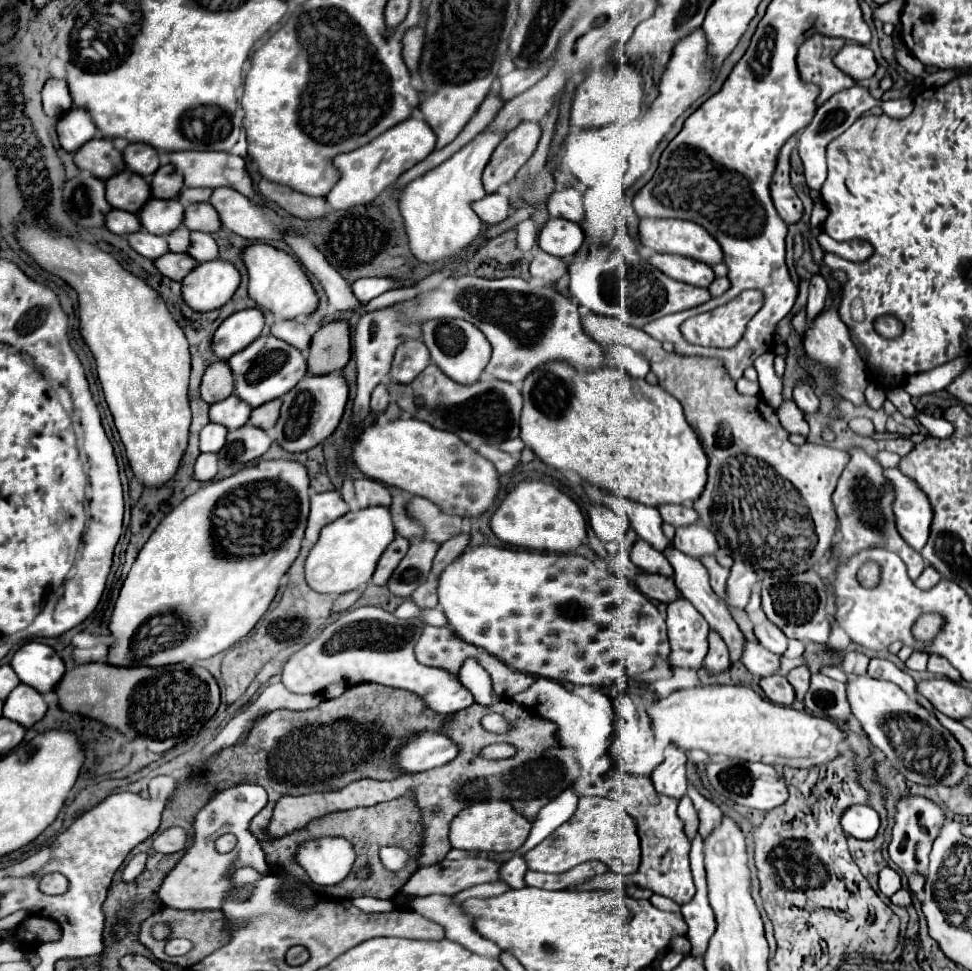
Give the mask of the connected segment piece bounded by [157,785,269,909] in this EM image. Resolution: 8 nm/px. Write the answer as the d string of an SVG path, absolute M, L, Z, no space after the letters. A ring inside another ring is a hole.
M235 785L231 789L217 791L207 805L195 817L195 841L179 859L177 867L173 867L161 883L159 899L167 907L175 909L221 909L223 899L233 891L231 875L239 867L253 867L261 875L269 873L263 849L259 841L249 831L251 819L265 807L267 793L259 785ZM233 833L237 837L237 849L231 853L221 854L215 849L215 839Z

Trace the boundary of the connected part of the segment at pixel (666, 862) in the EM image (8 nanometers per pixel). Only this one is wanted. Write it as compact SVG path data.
M613 769L615 773L601 775L601 787L607 781L609 783L609 797L619 799L623 795L623 803L627 813L637 821L637 831L641 839L641 865L639 871L627 877L627 883L641 885L645 889L651 889L657 895L669 897L675 903L683 905L693 899L695 885L689 869L689 839L683 833L683 823L677 817L677 801L669 799L665 795L659 795L653 789L651 779L647 777L633 777L627 773L621 773L619 769Z

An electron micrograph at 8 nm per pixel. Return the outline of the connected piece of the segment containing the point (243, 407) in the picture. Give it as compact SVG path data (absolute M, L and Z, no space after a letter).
M235 393L211 405L211 411L209 411L209 419L213 423L225 425L229 431L243 427L249 421L249 415L251 415L251 407L243 403Z

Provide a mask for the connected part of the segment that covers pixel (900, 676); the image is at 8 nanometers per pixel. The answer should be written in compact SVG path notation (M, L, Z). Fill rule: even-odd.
M871 659L869 663L869 675L873 679L883 679L883 681L891 681L897 683L909 697L915 699L917 689L915 689L915 681L911 675L907 675L905 671L901 671L899 667L895 667L891 661L887 659Z

